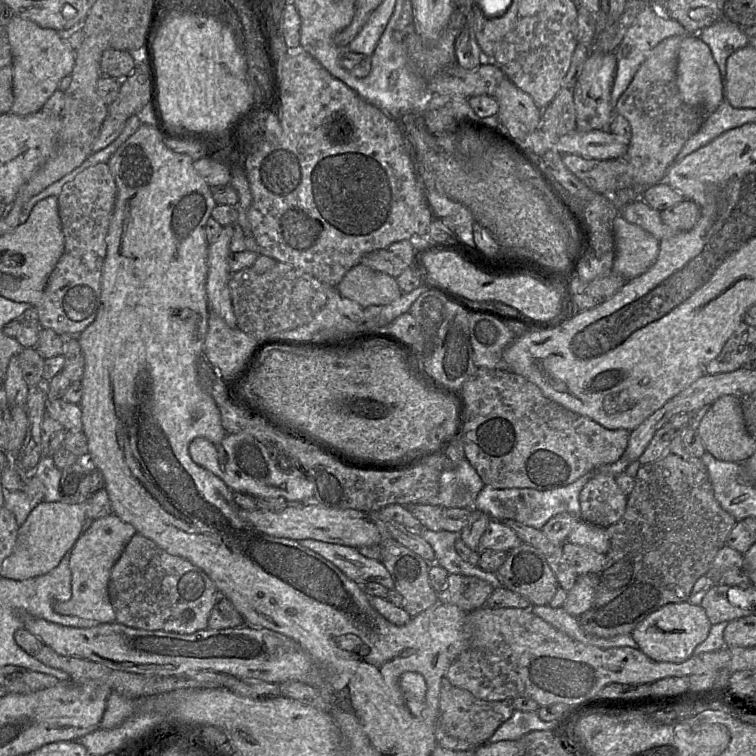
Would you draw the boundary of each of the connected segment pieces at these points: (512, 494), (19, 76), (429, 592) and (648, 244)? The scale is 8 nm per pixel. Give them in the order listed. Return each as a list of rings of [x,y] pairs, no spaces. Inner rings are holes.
[[[623,454],[619,460],[612,464],[603,465],[598,469],[581,476],[575,482],[567,486],[550,490],[536,490],[532,488],[496,489],[491,486],[484,485],[476,496],[473,509],[487,514],[490,519],[499,521],[511,519],[542,530],[543,526],[549,521],[549,519],[560,513],[566,512],[570,515],[581,518],[579,494],[585,484],[596,474],[617,476],[620,473],[625,472],[629,464],[630,462]]]
[[[13,16],[5,27],[13,55],[13,95],[11,113],[25,116],[42,109],[58,87],[58,83],[71,74],[75,64],[75,51],[63,39],[63,36],[35,22]]]
[[[393,538],[379,544],[380,562],[388,570],[394,589],[403,597],[403,610],[411,618],[438,603],[428,570],[431,564]]]
[[[620,214],[614,220],[614,242],[612,271],[626,281],[645,273],[657,260],[659,240]]]

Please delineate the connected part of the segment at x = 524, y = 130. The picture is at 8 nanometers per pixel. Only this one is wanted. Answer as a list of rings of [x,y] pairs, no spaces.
[[[507,76],[497,86],[493,97],[499,105],[497,116],[500,127],[521,143],[540,126],[542,109]]]

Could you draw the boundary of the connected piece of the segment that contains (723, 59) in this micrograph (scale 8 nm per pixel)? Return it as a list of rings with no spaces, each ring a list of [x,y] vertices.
[[[725,16],[714,24],[701,29],[696,36],[700,37],[710,48],[723,80],[729,56],[748,45],[750,40],[742,27],[726,19]]]

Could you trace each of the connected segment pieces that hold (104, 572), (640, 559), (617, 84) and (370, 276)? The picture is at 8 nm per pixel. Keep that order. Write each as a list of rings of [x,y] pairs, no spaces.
[[[115,514],[92,521],[70,550],[71,598],[67,602],[54,602],[54,611],[61,615],[97,620],[99,623],[115,622],[115,612],[108,595],[111,569],[123,549],[136,534],[136,529]]]
[[[677,430],[660,459],[639,468],[623,516],[606,527],[610,538],[606,562],[595,573],[592,606],[578,617],[581,628],[588,634],[602,638],[631,634],[644,618],[662,606],[688,601],[695,582],[699,577],[707,575],[716,554],[726,545],[727,537],[737,523],[716,500],[707,468],[701,458],[686,451],[681,431]]]
[[[650,2],[650,5],[638,14],[633,24],[626,30],[619,46],[615,50],[617,66],[611,89],[611,103],[614,106],[614,114],[616,113],[616,106],[619,98],[626,91],[650,52],[661,41],[668,37],[685,37],[687,34],[685,28],[678,21],[668,16],[663,4],[652,4],[652,2]]]
[[[360,263],[352,267],[336,287],[342,297],[357,302],[363,308],[390,304],[403,294],[394,277]]]

